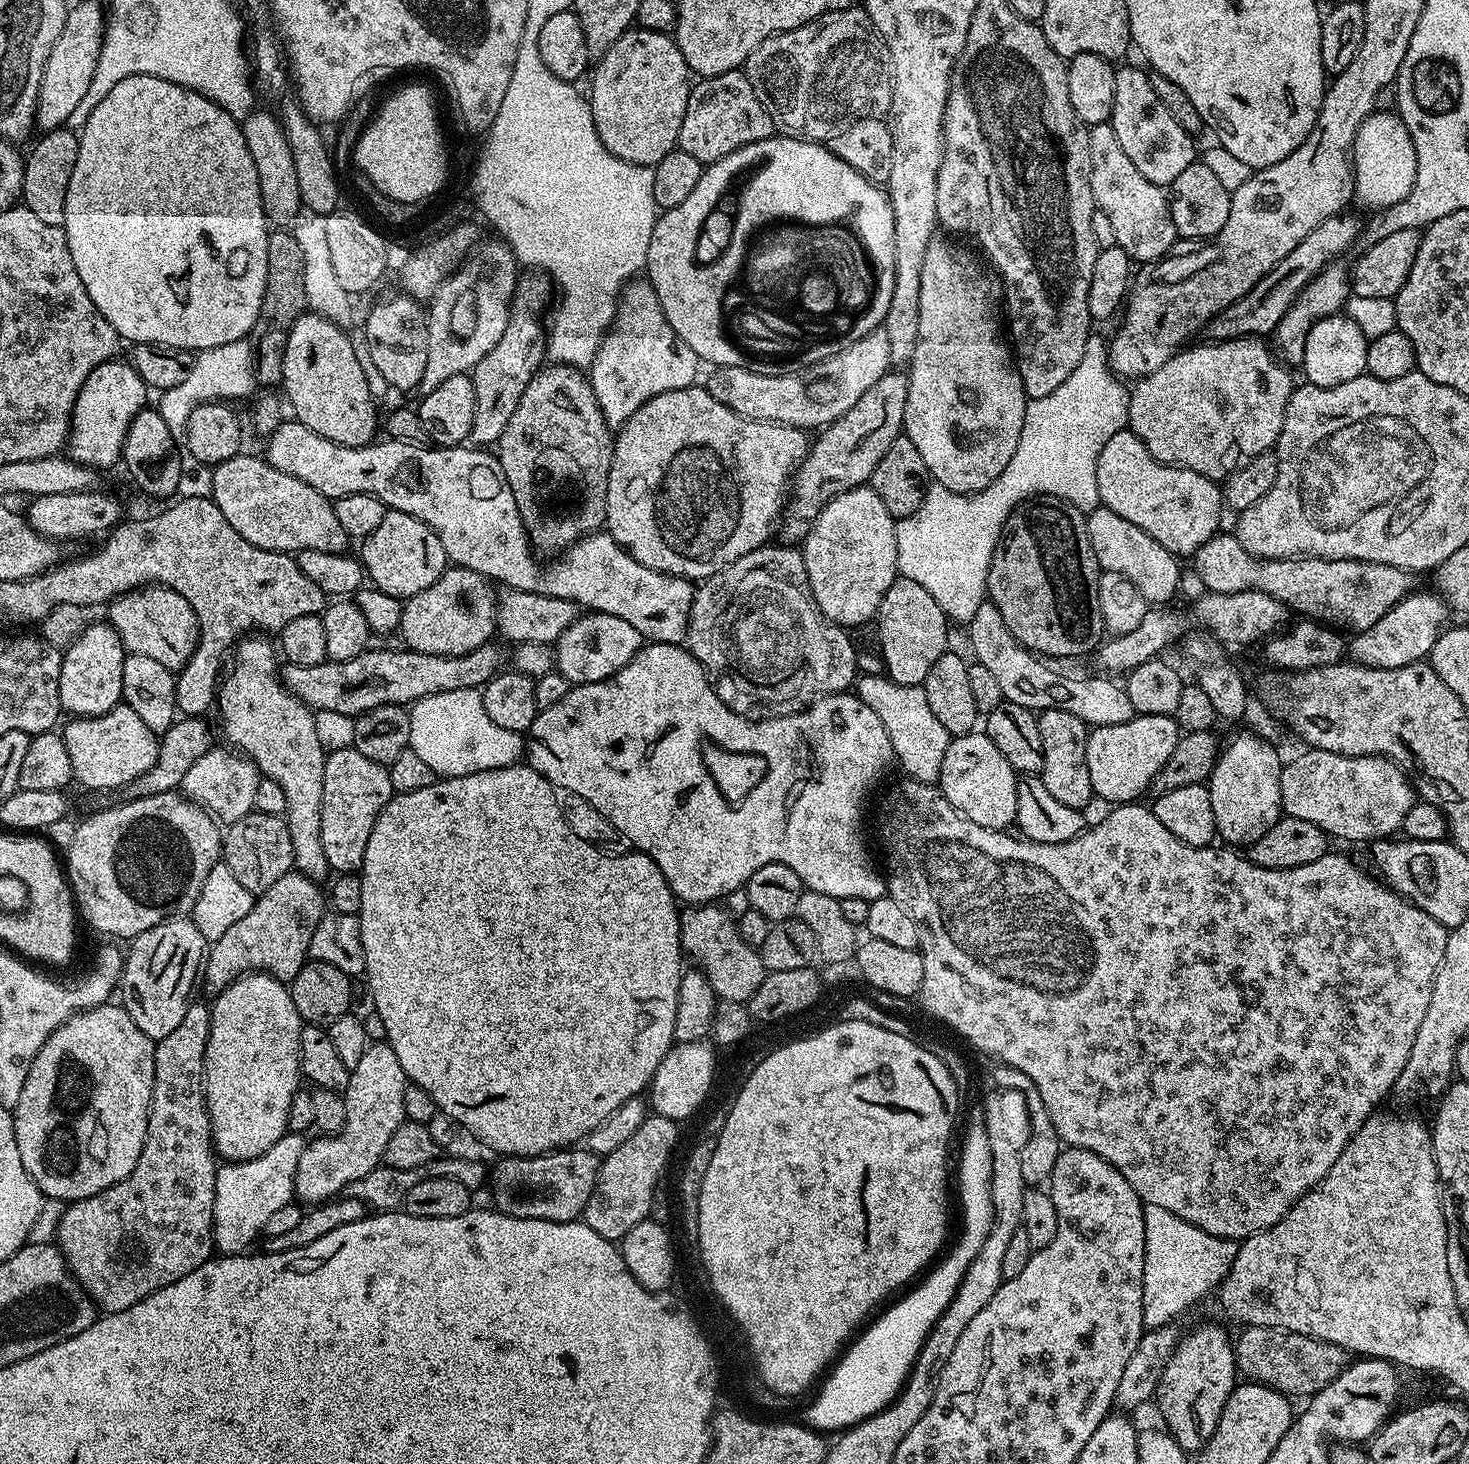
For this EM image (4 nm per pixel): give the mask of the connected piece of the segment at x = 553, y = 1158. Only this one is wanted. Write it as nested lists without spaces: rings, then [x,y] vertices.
[[[573,1146],[562,1148],[559,1152],[548,1152],[545,1156],[505,1156],[497,1161],[497,1164],[490,1168],[490,1179],[486,1184],[487,1191],[492,1191],[491,1207],[495,1211],[514,1218],[571,1224],[583,1217],[586,1202],[596,1185],[601,1157],[595,1156],[587,1147]]]

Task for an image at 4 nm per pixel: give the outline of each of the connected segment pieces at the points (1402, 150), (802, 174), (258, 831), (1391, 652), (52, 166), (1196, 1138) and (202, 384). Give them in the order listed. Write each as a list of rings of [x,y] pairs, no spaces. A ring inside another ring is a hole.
[[[1377,110],[1362,122],[1352,147],[1352,177],[1356,183],[1355,199],[1361,200],[1368,207],[1368,210],[1389,208],[1402,202],[1410,194],[1416,177],[1414,142],[1410,138],[1410,130],[1406,130],[1402,118],[1395,111]]]
[[[773,134],[769,140],[747,144],[726,154],[726,158],[707,165],[694,191],[678,206],[665,208],[657,215],[650,234],[646,278],[658,294],[666,322],[674,326],[674,334],[678,334],[678,338],[682,338],[682,342],[686,342],[701,361],[708,363],[709,360],[712,366],[742,368],[742,358],[736,356],[736,352],[724,344],[724,336],[720,336],[720,288],[724,288],[724,280],[728,280],[728,271],[718,264],[699,268],[696,265],[696,243],[708,215],[720,200],[720,192],[731,186],[735,176],[742,175],[747,168],[763,160],[764,165],[749,178],[748,185],[740,192],[740,209],[736,212],[732,238],[739,240],[762,222],[776,220],[780,216],[836,220],[836,216],[844,216],[850,208],[858,208],[856,224],[860,224],[862,242],[870,258],[874,258],[874,266],[880,268],[880,280],[874,285],[872,294],[876,310],[864,316],[858,326],[859,336],[870,334],[883,325],[886,310],[890,310],[890,298],[894,295],[894,214],[887,191],[858,174],[854,166],[842,162],[842,158],[834,155],[831,147],[823,143]]]
[[[255,810],[227,825],[222,836],[222,862],[230,866],[238,883],[254,894],[270,890],[282,874],[293,871],[294,842],[290,842],[290,830],[284,816],[262,814]]]
[[[1413,590],[1390,610],[1386,610],[1386,614],[1382,614],[1382,618],[1378,618],[1370,630],[1355,633],[1347,645],[1347,655],[1355,663],[1371,668],[1397,668],[1421,663],[1431,653],[1441,632],[1445,631],[1449,623],[1448,615],[1450,609],[1444,603],[1443,596],[1432,590]]]
[[[67,126],[44,132],[41,137],[41,140],[26,152],[20,191],[22,204],[41,222],[46,222],[46,226],[61,226],[66,218],[66,190],[70,190],[70,174],[74,174],[74,162],[78,162],[80,137]]]
[[[904,778],[904,781],[902,781],[902,782],[901,782],[901,784],[896,784],[896,785],[894,785],[894,786],[893,786],[893,788],[892,788],[892,789],[890,789],[890,790],[889,790],[889,792],[888,792],[888,801],[886,801],[886,802],[885,802],[885,804],[884,804],[884,817],[882,817],[882,818],[881,818],[881,820],[880,820],[880,844],[881,844],[881,846],[882,846],[882,847],[884,847],[884,864],[885,864],[885,866],[886,866],[886,867],[888,867],[888,872],[887,872],[887,871],[886,871],[886,892],[887,892],[887,895],[890,895],[890,896],[892,896],[892,897],[893,897],[893,898],[894,898],[894,902],[898,902],[898,903],[900,903],[900,905],[901,905],[901,906],[902,906],[902,907],[903,907],[903,908],[904,908],[904,909],[905,909],[905,910],[906,910],[906,911],[907,911],[907,912],[908,912],[908,913],[909,913],[909,914],[910,914],[910,918],[914,918],[914,922],[915,922],[915,923],[916,923],[916,925],[917,925],[917,926],[918,926],[918,930],[919,930],[919,931],[920,931],[920,947],[919,947],[919,949],[918,949],[918,951],[919,951],[919,953],[920,953],[920,955],[921,955],[921,956],[923,956],[923,957],[924,957],[924,977],[923,977],[923,978],[922,978],[922,986],[921,986],[921,987],[920,987],[920,991],[919,991],[919,993],[918,993],[918,1000],[921,1000],[921,1002],[922,1002],[922,1003],[924,1003],[924,1008],[925,1008],[925,1010],[926,1010],[926,1011],[928,1011],[928,1012],[929,1012],[929,1014],[930,1014],[930,1015],[932,1015],[932,1016],[933,1016],[933,1018],[934,1018],[934,1019],[936,1019],[936,1020],[941,1020],[941,1022],[942,1022],[942,1023],[944,1023],[944,1024],[945,1024],[945,1026],[946,1026],[946,1027],[948,1027],[948,1028],[953,1028],[953,1030],[954,1030],[954,1031],[956,1031],[956,1032],[957,1032],[957,1034],[958,1034],[958,1035],[960,1035],[960,1036],[961,1036],[961,1038],[962,1038],[962,1039],[964,1039],[964,1040],[969,1040],[969,1042],[970,1042],[970,1043],[972,1043],[972,1044],[973,1044],[973,1046],[974,1046],[974,1047],[976,1047],[976,1048],[977,1048],[977,1050],[978,1050],[978,1051],[980,1051],[980,1052],[985,1052],[985,1054],[986,1054],[986,1055],[988,1055],[988,1056],[993,1056],[993,1058],[994,1058],[994,1059],[996,1059],[996,1060],[1000,1060],[1000,1061],[996,1061],[996,1062],[999,1062],[999,1063],[1000,1063],[1000,1064],[1001,1064],[1001,1065],[1003,1065],[1003,1067],[1006,1067],[1006,1068],[1013,1068],[1013,1069],[1014,1069],[1014,1070],[1022,1070],[1022,1074],[1026,1074],[1026,1078],[1030,1078],[1030,1082],[1034,1082],[1034,1086],[1035,1086],[1035,1087],[1036,1087],[1036,1089],[1037,1089],[1037,1090],[1038,1090],[1038,1094],[1042,1094],[1042,1102],[1043,1102],[1043,1103],[1044,1103],[1044,1105],[1045,1105],[1045,1106],[1046,1106],[1046,1114],[1050,1114],[1050,1122],[1054,1122],[1054,1130],[1058,1130],[1058,1134],[1059,1134],[1059,1135],[1060,1135],[1060,1139],[1061,1139],[1061,1141],[1063,1141],[1063,1143],[1064,1143],[1064,1144],[1065,1144],[1065,1145],[1068,1145],[1068,1146],[1071,1146],[1071,1147],[1073,1147],[1073,1148],[1085,1148],[1085,1149],[1086,1149],[1086,1150],[1090,1150],[1090,1151],[1091,1151],[1091,1152],[1093,1152],[1093,1153],[1094,1153],[1094,1154],[1098,1154],[1098,1155],[1099,1155],[1099,1156],[1101,1156],[1101,1157],[1102,1157],[1102,1158],[1106,1158],[1106,1162],[1110,1162],[1110,1163],[1111,1163],[1111,1164],[1112,1164],[1112,1165],[1114,1165],[1114,1166],[1115,1166],[1115,1168],[1116,1168],[1116,1169],[1118,1169],[1118,1170],[1119,1170],[1119,1171],[1120,1171],[1120,1173],[1121,1173],[1121,1174],[1122,1174],[1122,1178],[1126,1178],[1126,1182],[1130,1182],[1130,1186],[1134,1186],[1134,1190],[1135,1190],[1135,1191],[1136,1191],[1136,1192],[1137,1192],[1137,1193],[1138,1193],[1138,1194],[1139,1194],[1139,1195],[1140,1195],[1140,1198],[1141,1198],[1141,1201],[1143,1201],[1143,1203],[1144,1203],[1144,1204],[1153,1204],[1153,1205],[1154,1205],[1154,1206],[1162,1206],[1162,1210],[1170,1210],[1170,1214],[1178,1214],[1178,1218],[1182,1218],[1182,1219],[1183,1219],[1183,1220],[1184,1220],[1184,1221],[1186,1221],[1186,1223],[1187,1223],[1187,1224],[1193,1224],[1193,1225],[1194,1225],[1194,1226],[1198,1226],[1198,1227],[1199,1227],[1199,1228],[1201,1228],[1201,1229],[1202,1229],[1202,1230],[1206,1230],[1206,1234],[1210,1234],[1210,1235],[1211,1235],[1211,1236],[1220,1236],[1220,1237],[1222,1237],[1222,1239],[1224,1239],[1224,1240],[1235,1240],[1235,1241],[1237,1241],[1237,1242],[1239,1242],[1239,1241],[1241,1241],[1241,1240],[1244,1240],[1244,1239],[1245,1239],[1245,1238],[1247,1238],[1247,1236],[1253,1236],[1253,1235],[1254,1235],[1254,1234],[1258,1234],[1258,1233],[1259,1233],[1259,1232],[1261,1232],[1261,1231],[1262,1231],[1262,1230],[1266,1230],[1266,1229],[1267,1229],[1267,1228],[1269,1228],[1269,1227],[1270,1227],[1270,1226],[1274,1226],[1274,1222],[1278,1222],[1278,1221],[1279,1221],[1279,1220],[1280,1220],[1280,1219],[1282,1219],[1282,1217],[1284,1217],[1284,1215],[1285,1215],[1285,1214],[1286,1214],[1286,1213],[1288,1213],[1288,1211],[1289,1211],[1289,1210],[1291,1210],[1291,1208],[1292,1208],[1292,1207],[1294,1207],[1294,1206],[1295,1206],[1295,1205],[1296,1205],[1296,1203],[1298,1203],[1298,1202],[1299,1202],[1299,1200],[1300,1200],[1300,1199],[1302,1199],[1302,1198],[1303,1198],[1303,1196],[1305,1196],[1305,1194],[1306,1194],[1306,1193],[1307,1193],[1307,1192],[1309,1192],[1309,1191],[1310,1191],[1310,1189],[1311,1189],[1311,1188],[1313,1188],[1313,1186],[1314,1186],[1314,1185],[1315,1185],[1315,1184],[1317,1184],[1317,1183],[1318,1183],[1318,1182],[1319,1182],[1319,1180],[1321,1180],[1321,1179],[1322,1179],[1322,1178],[1323,1178],[1323,1176],[1324,1176],[1324,1175],[1326,1175],[1326,1174],[1327,1174],[1327,1172],[1328,1172],[1328,1171],[1329,1171],[1329,1170],[1330,1170],[1330,1166],[1334,1166],[1334,1162],[1338,1162],[1338,1154],[1342,1154],[1342,1150],[1343,1150],[1343,1149],[1344,1149],[1344,1148],[1345,1148],[1345,1146],[1347,1146],[1347,1144],[1349,1144],[1349,1142],[1350,1142],[1350,1141],[1351,1141],[1351,1140],[1352,1140],[1352,1135],[1354,1135],[1354,1133],[1356,1133],[1356,1131],[1358,1131],[1358,1130],[1359,1130],[1359,1129],[1360,1129],[1360,1128],[1361,1128],[1361,1127],[1362,1127],[1362,1126],[1363,1126],[1363,1124],[1365,1124],[1365,1123],[1366,1123],[1366,1121],[1367,1121],[1367,1120],[1368,1120],[1368,1118],[1369,1118],[1369,1116],[1371,1116],[1371,1115],[1372,1115],[1372,1114],[1373,1114],[1373,1113],[1375,1113],[1375,1112],[1376,1112],[1376,1111],[1377,1111],[1377,1109],[1379,1109],[1379,1108],[1380,1108],[1380,1107],[1381,1107],[1381,1106],[1379,1106],[1379,1104],[1380,1104],[1380,1103],[1382,1103],[1382,1102],[1383,1102],[1383,1100],[1384,1100],[1384,1095],[1386,1095],[1386,1094],[1387,1094],[1387,1092],[1388,1092],[1388,1091],[1390,1091],[1390,1090],[1391,1090],[1391,1091],[1393,1091],[1393,1089],[1395,1089],[1395,1088],[1396,1088],[1396,1080],[1397,1080],[1397,1079],[1398,1079],[1398,1077],[1399,1077],[1399,1076],[1400,1076],[1400,1075],[1401,1075],[1401,1074],[1402,1074],[1402,1070],[1403,1070],[1403,1069],[1404,1069],[1404,1067],[1405,1067],[1405,1066],[1406,1066],[1406,1062],[1407,1062],[1407,1061],[1408,1061],[1408,1059],[1409,1059],[1409,1058],[1410,1058],[1410,1046],[1414,1046],[1414,1038],[1415,1038],[1415,1037],[1416,1037],[1416,1035],[1417,1035],[1417,1034],[1418,1034],[1418,1026],[1422,1026],[1422,1018],[1426,1018],[1426,1010],[1427,1010],[1427,1009],[1428,1009],[1428,1007],[1429,1007],[1429,1006],[1430,1006],[1430,994],[1431,994],[1431,993],[1432,993],[1432,991],[1433,991],[1433,990],[1434,990],[1434,978],[1435,978],[1435,977],[1436,977],[1436,975],[1437,975],[1437,974],[1438,974],[1438,966],[1439,966],[1439,965],[1440,965],[1440,963],[1441,963],[1441,962],[1442,962],[1442,954],[1446,954],[1446,942],[1447,942],[1447,941],[1448,941],[1448,934],[1449,934],[1449,929],[1446,929],[1446,928],[1443,928],[1443,926],[1441,926],[1441,925],[1440,925],[1440,923],[1439,923],[1439,922],[1437,922],[1437,921],[1436,921],[1436,920],[1435,920],[1435,919],[1434,919],[1434,918],[1430,918],[1430,914],[1426,914],[1426,910],[1422,910],[1422,909],[1421,909],[1421,908],[1419,908],[1419,907],[1418,907],[1418,906],[1414,906],[1414,905],[1413,905],[1413,904],[1411,904],[1411,902],[1409,902],[1409,900],[1405,900],[1405,899],[1404,899],[1404,897],[1402,897],[1402,896],[1400,896],[1400,895],[1398,895],[1398,893],[1396,893],[1396,892],[1393,892],[1393,891],[1392,891],[1392,889],[1391,889],[1391,888],[1389,888],[1389,887],[1388,887],[1388,885],[1387,885],[1387,884],[1385,884],[1385,883],[1383,883],[1383,882],[1381,882],[1381,881],[1380,881],[1380,880],[1379,880],[1379,879],[1377,879],[1377,877],[1376,877],[1376,876],[1375,876],[1375,875],[1372,875],[1372,876],[1373,876],[1373,877],[1372,877],[1372,876],[1367,876],[1367,874],[1366,874],[1366,873],[1364,873],[1364,872],[1363,872],[1363,870],[1362,870],[1362,869],[1360,869],[1360,868],[1359,868],[1359,866],[1358,866],[1358,865],[1356,865],[1356,864],[1355,864],[1355,862],[1354,862],[1354,861],[1352,861],[1352,860],[1351,860],[1351,858],[1350,858],[1350,857],[1348,857],[1348,856],[1335,856],[1335,854],[1329,854],[1329,855],[1326,855],[1326,856],[1323,856],[1323,857],[1322,857],[1322,858],[1318,858],[1318,862],[1306,862],[1306,866],[1294,866],[1294,867],[1293,867],[1293,868],[1263,868],[1263,867],[1262,867],[1262,866],[1258,866],[1258,865],[1257,865],[1257,864],[1256,864],[1256,863],[1255,863],[1255,862],[1253,862],[1253,860],[1250,860],[1250,859],[1248,859],[1248,857],[1247,857],[1247,855],[1244,855],[1244,854],[1241,854],[1241,853],[1240,853],[1240,856],[1239,856],[1239,854],[1238,854],[1238,853],[1236,853],[1236,852],[1239,852],[1239,851],[1236,851],[1236,850],[1233,850],[1233,849],[1232,849],[1232,848],[1231,848],[1231,847],[1228,847],[1228,846],[1219,846],[1219,847],[1220,847],[1220,848],[1216,848],[1216,847],[1217,847],[1217,846],[1209,846],[1209,847],[1207,847],[1207,848],[1195,848],[1195,847],[1194,847],[1194,846],[1190,846],[1190,845],[1189,845],[1189,844],[1187,844],[1187,843],[1186,843],[1186,842],[1182,842],[1182,841],[1181,841],[1181,840],[1179,840],[1179,839],[1178,839],[1178,838],[1174,838],[1174,834],[1170,834],[1170,830],[1166,830],[1166,826],[1162,826],[1162,822],[1158,822],[1158,818],[1157,818],[1157,817],[1156,817],[1156,815],[1154,815],[1154,813],[1152,813],[1152,810],[1151,810],[1151,807],[1148,807],[1148,806],[1145,806],[1145,808],[1143,808],[1143,806],[1142,806],[1142,805],[1143,805],[1143,803],[1140,803],[1140,802],[1133,802],[1133,803],[1130,803],[1130,804],[1117,804],[1117,805],[1115,805],[1115,807],[1113,807],[1113,808],[1112,808],[1112,809],[1111,809],[1111,811],[1112,811],[1112,813],[1110,813],[1110,814],[1109,814],[1109,816],[1104,816],[1104,817],[1102,817],[1102,818],[1101,818],[1101,820],[1100,820],[1100,821],[1098,821],[1098,822],[1097,822],[1097,824],[1096,824],[1096,825],[1094,825],[1094,826],[1093,826],[1093,828],[1092,828],[1092,825],[1091,825],[1091,826],[1088,826],[1088,827],[1085,827],[1085,829],[1084,829],[1084,831],[1083,831],[1083,832],[1080,832],[1080,833],[1079,833],[1079,834],[1077,834],[1077,835],[1076,835],[1076,836],[1075,836],[1075,837],[1074,837],[1074,838],[1070,838],[1070,839],[1069,839],[1069,840],[1067,840],[1067,841],[1066,841],[1066,842],[1054,842],[1054,843],[1053,843],[1053,844],[1047,844],[1047,843],[1046,843],[1046,842],[1034,842],[1034,841],[1033,841],[1033,840],[1025,840],[1025,839],[1023,839],[1023,838],[1017,838],[1017,837],[1016,837],[1016,836],[1015,836],[1015,835],[1013,835],[1013,836],[1014,836],[1014,837],[1012,837],[1012,836],[1008,836],[1008,835],[1012,835],[1012,834],[1009,834],[1009,833],[1008,833],[1008,832],[1007,832],[1007,831],[1004,831],[1004,830],[997,830],[997,829],[994,829],[994,828],[983,828],[983,827],[982,827],[982,826],[978,826],[978,822],[970,822],[970,818],[966,818],[966,817],[965,817],[965,816],[964,816],[964,815],[962,815],[962,813],[960,813],[960,812],[959,812],[959,811],[958,811],[958,810],[954,810],[954,806],[950,806],[950,802],[949,802],[949,801],[948,801],[948,799],[946,799],[946,797],[945,797],[945,796],[944,796],[944,795],[943,795],[943,794],[941,794],[941,792],[940,792],[940,789],[939,789],[939,787],[937,787],[937,785],[936,785],[936,784],[924,784],[924,783],[922,783],[922,781],[920,781],[920,780],[914,780],[914,779],[911,779],[911,778]]]
[[[247,339],[238,342],[226,342],[226,346],[214,346],[206,348],[192,361],[190,375],[178,386],[163,389],[159,393],[159,414],[166,426],[174,434],[185,431],[190,422],[190,414],[199,404],[211,404],[213,402],[233,402],[248,396],[252,388],[257,387],[256,375],[252,369],[252,345]]]

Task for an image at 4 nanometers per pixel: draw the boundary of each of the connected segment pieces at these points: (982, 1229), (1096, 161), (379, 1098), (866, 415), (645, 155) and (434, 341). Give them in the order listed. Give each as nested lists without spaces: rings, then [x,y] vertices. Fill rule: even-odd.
[[[976,1110],[972,1121],[968,1124],[964,1145],[960,1148],[960,1208],[964,1211],[964,1229],[960,1232],[960,1241],[952,1249],[951,1247],[947,1249],[948,1257],[944,1261],[941,1259],[919,1281],[921,1284],[909,1296],[902,1297],[893,1308],[886,1309],[872,1325],[869,1323],[851,1341],[852,1349],[850,1344],[847,1351],[835,1361],[831,1369],[832,1377],[824,1385],[823,1383],[819,1385],[821,1388],[816,1401],[805,1410],[802,1420],[807,1427],[824,1434],[829,1434],[828,1432],[834,1431],[835,1428],[847,1430],[853,1424],[884,1411],[900,1395],[904,1381],[908,1379],[908,1374],[912,1370],[912,1363],[915,1362],[916,1355],[920,1353],[920,1347],[928,1336],[928,1331],[954,1298],[970,1262],[974,1262],[978,1250],[982,1250],[982,1242],[986,1242],[990,1234],[991,1173],[990,1138],[986,1134],[983,1111]]]
[[[1111,123],[1091,125],[1088,128],[1088,141],[1090,142],[1090,190],[1096,199],[1097,209],[1102,214],[1106,214],[1106,218],[1110,218],[1116,247],[1126,250],[1126,254],[1133,262],[1163,260],[1177,247],[1175,244],[1178,243],[1176,227],[1172,221],[1169,193],[1161,185],[1150,182],[1146,174],[1141,174],[1138,166],[1130,162],[1130,157],[1123,152],[1122,145],[1118,143],[1118,134],[1114,134]]]
[[[387,1042],[369,1043],[368,1049],[362,1054],[358,1066],[351,1068],[348,1074],[348,1085],[342,1093],[346,1102],[346,1126],[334,1136],[317,1135],[317,1140],[309,1139],[302,1150],[302,1158],[298,1158],[298,1170],[294,1174],[294,1196],[301,1205],[315,1206],[332,1200],[343,1193],[358,1178],[366,1178],[370,1170],[381,1167],[386,1142],[394,1135],[394,1130],[404,1123],[402,1110],[402,1090],[406,1077],[398,1062],[398,1054]]]
[[[889,370],[842,418],[838,418],[811,441],[808,457],[796,469],[790,484],[790,499],[782,513],[778,536],[785,545],[796,546],[805,541],[819,512],[836,495],[851,488],[867,485],[874,466],[882,462],[882,454],[890,450],[890,442],[901,435],[908,401],[908,378],[903,371]]]
[[[633,26],[606,50],[606,54],[595,61],[592,76],[592,117],[602,138],[602,146],[610,150],[619,160],[641,164],[647,168],[666,158],[666,154],[677,151],[682,130],[682,118],[686,114],[690,91],[690,69],[682,50],[678,50],[675,39],[667,32],[655,32]]]
[[[496,238],[496,240],[486,241],[485,244],[484,241],[477,243],[476,247],[468,253],[464,263],[446,278],[446,282],[440,284],[440,289],[436,291],[426,308],[428,353],[426,354],[426,370],[422,374],[422,382],[419,386],[421,393],[442,386],[446,378],[471,373],[475,364],[494,349],[506,328],[508,310],[515,292],[517,277],[518,261],[512,252],[512,247],[504,243],[503,239]]]

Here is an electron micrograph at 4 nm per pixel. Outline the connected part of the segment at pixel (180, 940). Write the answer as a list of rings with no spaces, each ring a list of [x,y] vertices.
[[[184,914],[173,916],[171,920],[164,920],[158,926],[132,937],[126,948],[124,972],[120,976],[118,996],[121,996],[119,999],[122,1001],[122,1007],[130,1014],[130,1018],[134,1018],[142,1034],[157,1041],[166,1038],[166,1034],[171,1034],[177,1028],[189,1004],[193,1003],[192,987],[195,984],[197,987],[205,959],[206,942],[199,933],[198,926],[194,926],[194,922]]]

